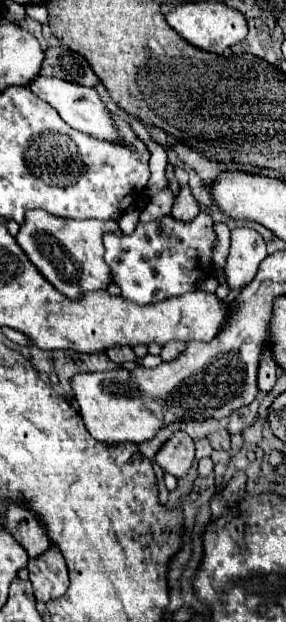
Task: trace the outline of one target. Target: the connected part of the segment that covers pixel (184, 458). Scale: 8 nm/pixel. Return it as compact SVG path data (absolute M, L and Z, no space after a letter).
M176 432L156 454L156 462L172 476L182 478L194 462L194 442L186 432Z

